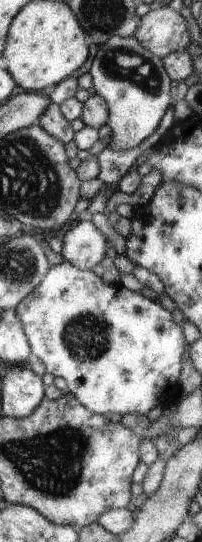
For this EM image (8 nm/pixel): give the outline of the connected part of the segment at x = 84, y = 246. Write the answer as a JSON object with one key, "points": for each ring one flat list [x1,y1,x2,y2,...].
{"points":[[80,221,62,236,64,258,77,268,91,270,106,256,109,241,93,222]]}

